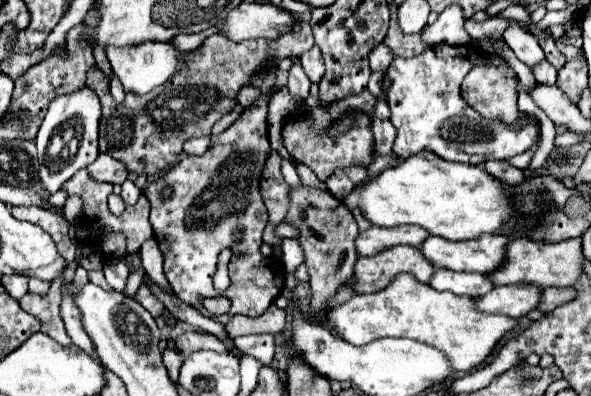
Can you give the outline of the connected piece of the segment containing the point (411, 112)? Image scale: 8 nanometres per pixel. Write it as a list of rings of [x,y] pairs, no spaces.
[[[439,44],[437,48],[429,48],[421,56],[407,60],[395,58],[391,62],[387,74],[393,84],[387,102],[391,108],[391,122],[397,128],[397,142],[393,150],[399,158],[405,160],[421,150],[431,150],[445,160],[483,164],[493,158],[507,160],[535,146],[539,138],[537,124],[529,124],[529,120],[519,120],[517,124],[509,126],[501,120],[483,118],[465,104],[459,94],[459,86],[463,76],[475,64],[471,56],[477,56],[477,62],[491,64],[491,60],[481,50],[469,44]]]

